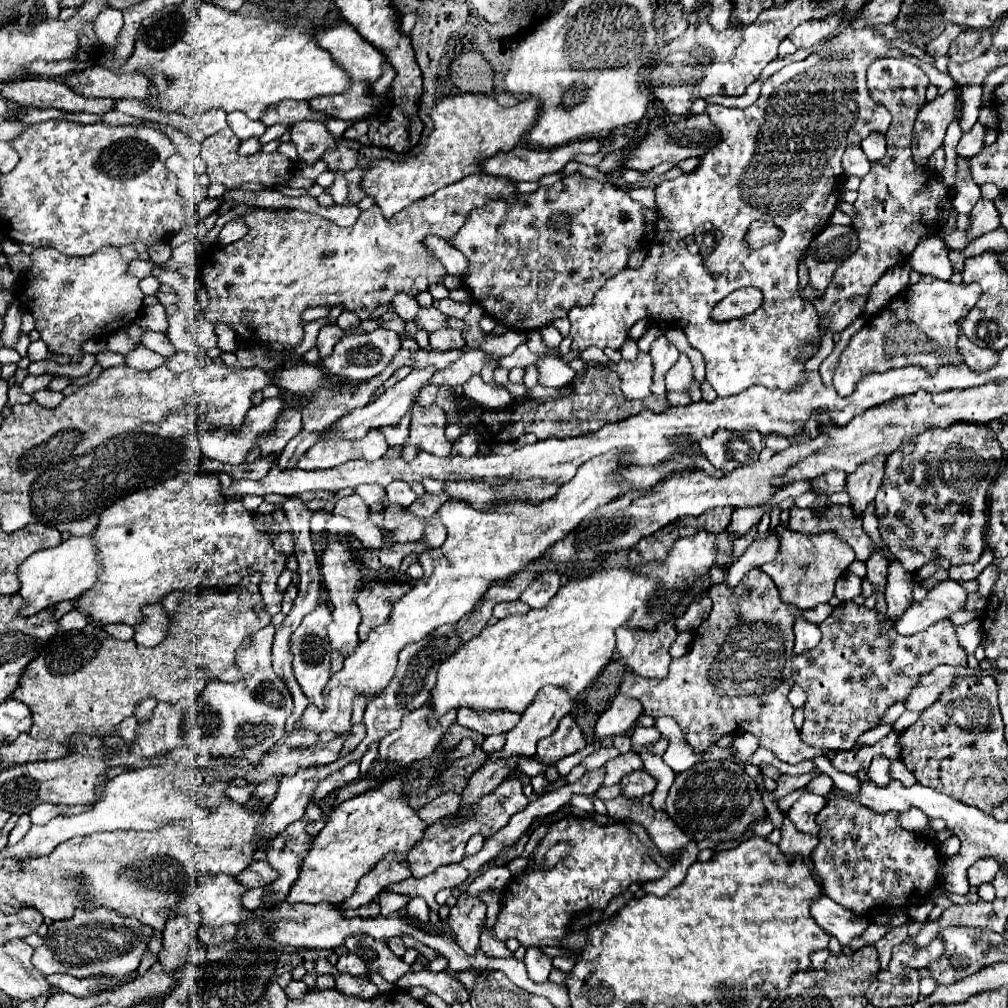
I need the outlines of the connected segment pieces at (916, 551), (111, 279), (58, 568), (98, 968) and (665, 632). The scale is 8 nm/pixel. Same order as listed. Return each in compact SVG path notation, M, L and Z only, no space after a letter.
M954 423L948 429L934 429L918 435L912 441L904 441L894 455L886 459L886 475L876 495L876 515L880 521L880 535L888 545L890 553L906 567L916 573L930 559L948 559L952 565L972 565L980 559L986 541L986 519L988 505L986 495L994 483L1004 453L996 439L996 433L986 425Z
M48 247L48 249L34 249L32 259L34 265L22 279L24 293L19 293L17 298L21 307L34 315L40 339L48 345L48 349L52 353L68 353L72 357L72 363L80 359L82 355L80 345L84 341L94 337L104 337L112 331L124 329L142 311L144 295L138 287L138 279L128 273L128 261L120 255L118 247L102 247L102 251L96 251L90 257L68 257Z
M92 535L84 537L68 537L58 547L42 549L30 555L22 567L20 567L20 595L24 599L22 615L36 615L44 611L50 605L56 605L66 599L78 599L82 593L86 593L88 587L94 587L100 575L100 563L98 563L98 547L92 539Z
M96 907L94 911L76 909L74 917L70 917L68 921L54 921L48 927L44 943L34 949L32 963L44 977L54 973L66 973L76 979L116 973L128 975L138 969L152 937L152 927L140 923L138 919L118 915L106 907Z
M674 621L658 623L654 631L634 631L630 627L618 627L616 645L622 661L642 677L664 679L670 665L670 645L676 639Z

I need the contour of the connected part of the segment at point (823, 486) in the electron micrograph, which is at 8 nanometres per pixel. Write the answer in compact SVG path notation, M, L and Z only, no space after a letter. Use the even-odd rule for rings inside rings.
M830 471L822 477L816 477L814 481L816 481L816 483L812 483L814 489L818 489L822 493L842 493L842 491L846 491L846 475L840 473L840 471Z

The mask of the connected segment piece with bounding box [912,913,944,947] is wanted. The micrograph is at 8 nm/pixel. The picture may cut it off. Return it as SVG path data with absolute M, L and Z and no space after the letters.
M944 913L943 917L938 920L937 923L928 923L916 937L912 937L912 941L918 945L918 947L926 947L932 939L936 939L936 937L940 937L940 928L942 929L942 922L944 919Z

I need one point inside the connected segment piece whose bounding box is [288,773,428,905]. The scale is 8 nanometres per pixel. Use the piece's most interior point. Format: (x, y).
(360, 831)

